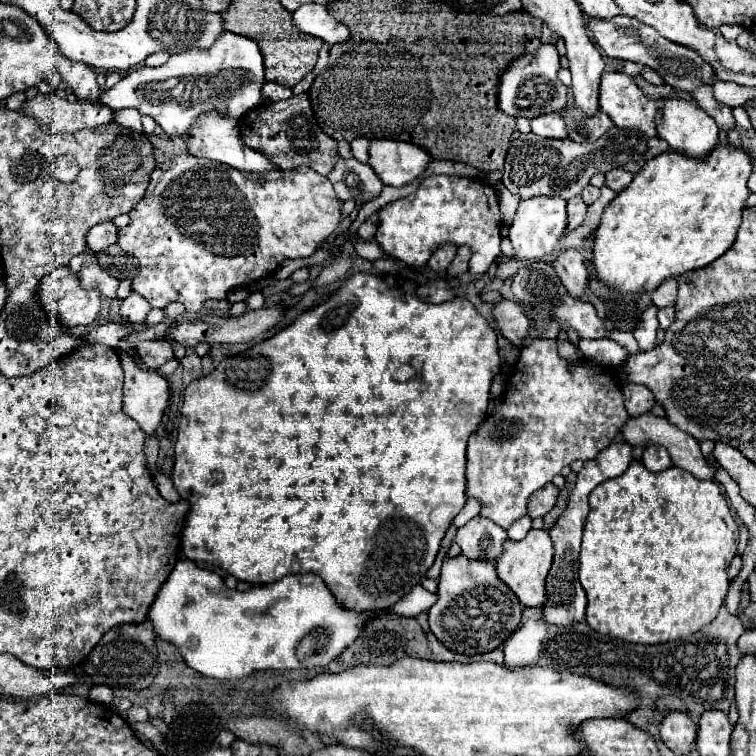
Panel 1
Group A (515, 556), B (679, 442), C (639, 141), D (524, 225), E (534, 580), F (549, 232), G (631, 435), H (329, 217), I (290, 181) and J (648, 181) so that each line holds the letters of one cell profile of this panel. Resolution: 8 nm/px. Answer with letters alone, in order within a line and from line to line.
A E
B G
C
D F
H I
J

